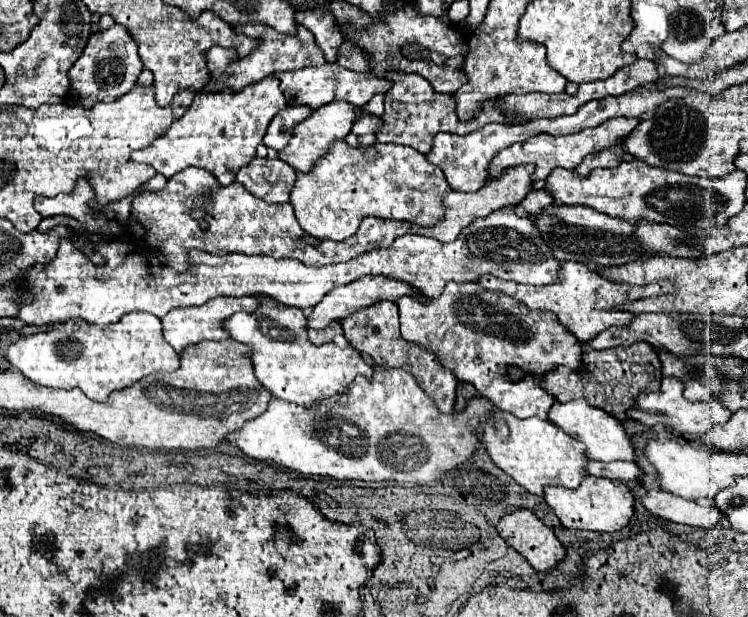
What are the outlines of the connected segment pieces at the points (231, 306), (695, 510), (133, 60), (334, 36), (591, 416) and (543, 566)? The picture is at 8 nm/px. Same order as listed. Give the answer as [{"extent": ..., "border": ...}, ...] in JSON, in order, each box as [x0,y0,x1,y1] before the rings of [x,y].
[{"extent":[162,296,260,354],"border":[[[248,296],[248,298],[214,298],[202,306],[190,306],[190,308],[176,308],[172,312],[166,314],[166,318],[162,318],[162,326],[164,326],[164,340],[180,354],[186,346],[198,344],[202,340],[224,340],[230,338],[230,334],[226,334],[222,322],[226,318],[230,318],[236,312],[248,312],[252,314],[256,308],[260,306],[260,300],[256,300],[256,296]]]},{"extent":[642,490,722,530],"border":[[[650,490],[642,498],[642,504],[646,506],[648,512],[664,520],[688,526],[702,526],[708,530],[714,528],[722,516],[722,512],[716,506],[702,506],[694,500],[684,500],[664,490]]]},{"extent":[68,24,144,108],"border":[[[114,24],[112,28],[104,32],[94,32],[86,44],[86,50],[78,58],[78,62],[70,68],[70,90],[68,94],[78,94],[82,102],[68,102],[72,106],[90,108],[98,102],[114,102],[116,98],[128,94],[144,66],[138,66],[138,46],[130,38],[128,30],[120,24]]]},{"extent":[296,6,342,62],"border":[[[314,6],[314,10],[296,10],[296,22],[308,28],[316,36],[326,62],[336,62],[338,46],[342,44],[342,30],[334,22],[334,14],[326,6]]]},{"extent":[550,398,636,462],"border":[[[576,398],[572,402],[554,402],[554,406],[550,408],[550,422],[560,426],[562,430],[566,430],[566,434],[574,436],[576,440],[586,444],[586,456],[590,460],[600,460],[600,462],[614,462],[614,460],[636,460],[634,454],[634,446],[630,442],[630,438],[626,436],[622,424],[612,418],[610,414],[606,414],[600,408],[590,406],[584,398]]]},{"extent":[498,510,566,574],"border":[[[516,510],[502,516],[498,522],[498,534],[542,574],[552,572],[566,556],[566,550],[554,532],[530,510]]]}]

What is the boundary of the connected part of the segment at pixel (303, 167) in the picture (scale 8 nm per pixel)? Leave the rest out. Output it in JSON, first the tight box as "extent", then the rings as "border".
{"extent":[278,94,384,172],"border":[[[376,94],[366,106],[362,108],[356,108],[356,106],[350,106],[348,102],[330,102],[318,110],[312,112],[310,118],[306,118],[306,122],[300,122],[296,128],[294,128],[294,134],[288,142],[286,148],[282,148],[278,152],[278,158],[288,162],[294,170],[298,172],[310,172],[314,168],[314,162],[318,158],[322,158],[322,154],[326,154],[326,150],[330,150],[332,142],[334,140],[344,140],[346,134],[350,134],[350,126],[354,124],[354,118],[360,114],[360,112],[366,112],[366,114],[376,114],[378,118],[384,114],[384,94]]]}

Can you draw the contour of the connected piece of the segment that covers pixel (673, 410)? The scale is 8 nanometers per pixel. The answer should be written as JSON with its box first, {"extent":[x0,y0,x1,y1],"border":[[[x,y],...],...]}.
{"extent":[628,378,730,434],"border":[[[664,378],[662,380],[662,388],[660,392],[652,392],[652,394],[642,394],[636,400],[636,406],[632,410],[628,410],[628,416],[640,424],[646,426],[656,426],[656,424],[664,424],[666,428],[680,432],[680,434],[706,434],[714,424],[724,424],[730,420],[730,410],[722,406],[720,398],[716,394],[710,394],[710,398],[700,400],[700,402],[690,402],[684,398],[684,386],[682,380],[678,378]]]}

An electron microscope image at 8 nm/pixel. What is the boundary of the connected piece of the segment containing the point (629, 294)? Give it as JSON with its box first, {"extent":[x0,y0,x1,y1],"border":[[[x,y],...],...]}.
{"extent":[478,262,674,344],"border":[[[562,262],[562,278],[560,278],[560,282],[556,282],[552,286],[526,286],[526,284],[518,284],[518,282],[498,280],[496,276],[490,276],[490,274],[482,276],[478,284],[486,290],[498,290],[502,294],[508,294],[508,296],[524,302],[532,310],[554,312],[558,322],[566,330],[570,330],[570,334],[574,334],[580,344],[590,342],[592,338],[596,338],[600,332],[604,332],[610,326],[624,326],[624,328],[630,326],[630,320],[634,318],[634,314],[618,310],[616,306],[628,304],[628,302],[634,302],[640,298],[674,292],[674,282],[660,280],[650,286],[632,286],[632,284],[622,284],[622,282],[610,282],[610,280],[602,278],[598,272],[592,272],[584,264],[578,264],[578,262]]]}

